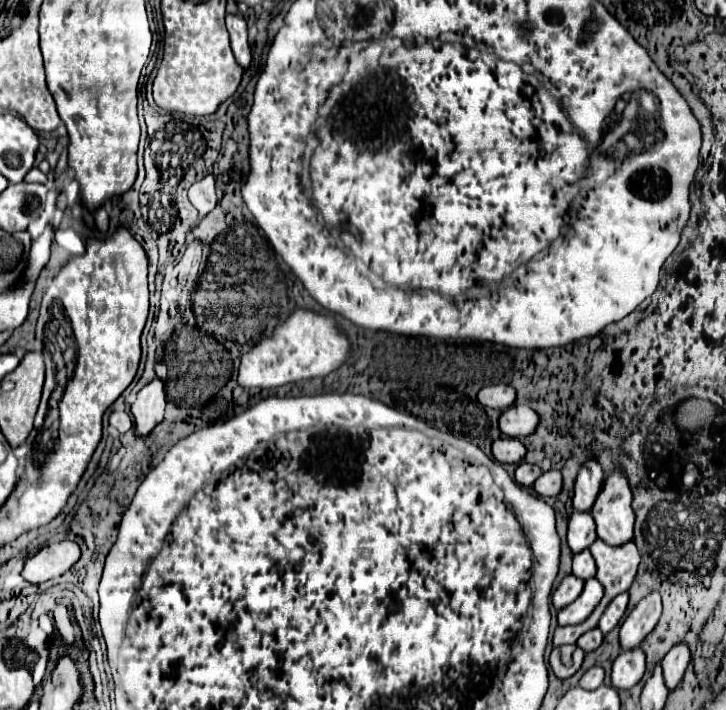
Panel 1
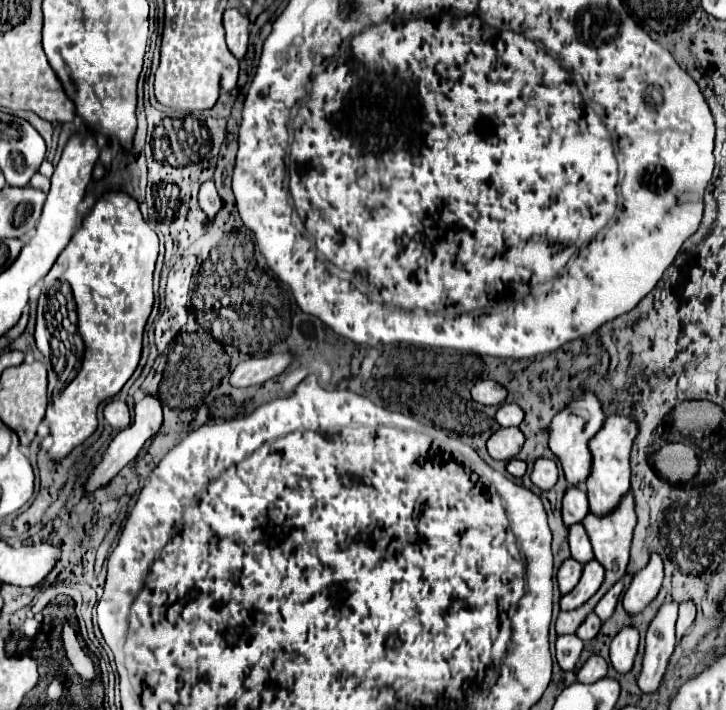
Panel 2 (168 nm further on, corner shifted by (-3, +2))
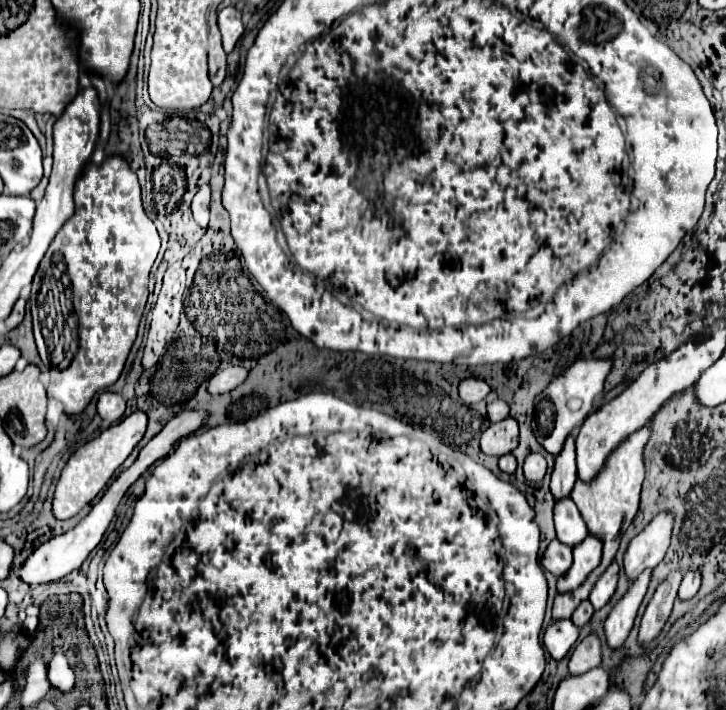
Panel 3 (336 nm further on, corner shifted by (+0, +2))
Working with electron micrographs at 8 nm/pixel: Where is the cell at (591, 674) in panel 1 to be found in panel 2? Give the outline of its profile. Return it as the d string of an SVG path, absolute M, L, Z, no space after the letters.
M592 655L586 659L586 663L578 669L578 681L580 683L594 683L600 677L606 677L606 661L600 655Z

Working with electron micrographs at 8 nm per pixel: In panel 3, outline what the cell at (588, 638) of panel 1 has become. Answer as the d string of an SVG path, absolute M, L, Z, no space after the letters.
M583 601L583 603L575 609L571 621L573 621L577 627L583 627L583 625L591 619L591 615L593 615L593 607L589 605L589 601Z

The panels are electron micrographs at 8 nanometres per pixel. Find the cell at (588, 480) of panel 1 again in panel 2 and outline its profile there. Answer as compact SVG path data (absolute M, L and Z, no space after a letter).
M584 389L582 391L582 397L570 401L550 421L550 427L548 427L548 433L550 433L548 447L558 457L558 461L562 463L562 469L564 469L564 475L566 475L568 485L580 485L588 477L588 467L590 467L588 439L592 439L592 435L596 435L596 431L602 427L604 419L606 417L602 413L602 405L600 405L598 397L594 395L594 391Z

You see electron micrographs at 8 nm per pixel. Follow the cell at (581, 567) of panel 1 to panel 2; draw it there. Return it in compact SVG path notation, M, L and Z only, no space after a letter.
M576 523L576 525L568 527L568 545L570 545L570 555L578 563L584 565L584 563L588 563L588 559L594 559L590 539L588 539L582 523Z

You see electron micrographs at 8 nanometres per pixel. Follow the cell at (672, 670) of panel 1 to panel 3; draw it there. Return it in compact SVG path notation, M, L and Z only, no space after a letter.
M689 571L689 573L683 577L683 583L681 583L681 587L679 587L677 599L681 599L681 601L693 599L695 593L699 591L699 585L701 585L701 575L695 573L695 571Z

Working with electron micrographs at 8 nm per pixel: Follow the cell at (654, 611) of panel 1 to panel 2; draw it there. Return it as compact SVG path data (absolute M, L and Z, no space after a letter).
M652 553L648 563L640 571L634 573L632 583L626 589L624 601L622 601L624 609L630 615L644 611L644 607L656 597L656 593L660 591L660 585L662 585L662 577L664 577L662 569L664 569L662 557L658 553Z

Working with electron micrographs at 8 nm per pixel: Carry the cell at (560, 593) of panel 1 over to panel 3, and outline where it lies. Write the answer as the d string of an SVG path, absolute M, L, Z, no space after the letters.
M553 539L549 543L549 547L547 547L547 551L543 553L543 559L541 559L541 565L549 573L553 573L555 577L565 575L565 571L569 571L571 563L573 563L573 549L559 543L557 539Z

